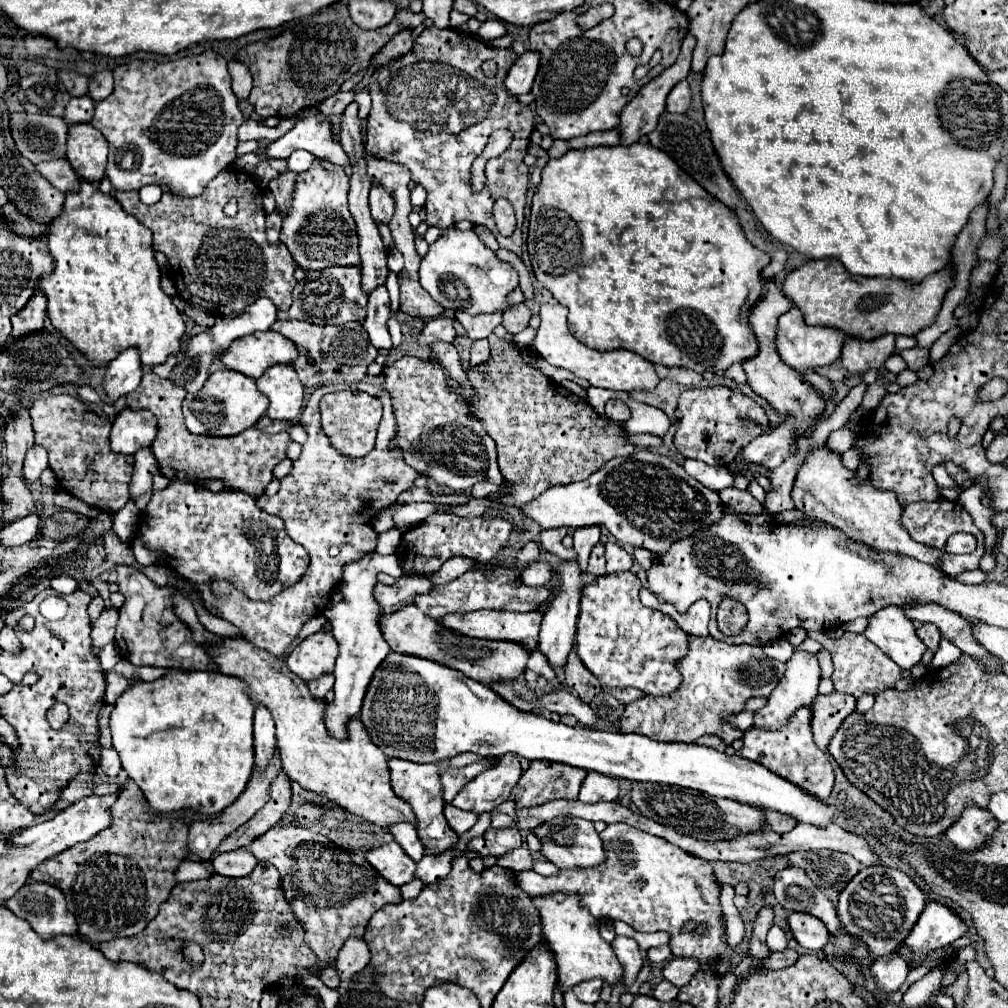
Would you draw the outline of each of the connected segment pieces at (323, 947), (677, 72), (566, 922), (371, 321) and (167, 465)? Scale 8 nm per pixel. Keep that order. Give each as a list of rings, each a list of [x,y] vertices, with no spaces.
[[[276,825],[246,847],[256,855],[256,859],[268,861],[278,869],[284,893],[304,927],[304,941],[324,967],[320,971],[320,979],[328,989],[336,989],[340,979],[334,967],[334,959],[346,937],[362,937],[370,917],[380,907],[386,903],[402,901],[400,889],[384,881],[384,877],[380,877],[368,863],[352,863],[352,853],[344,849],[330,849],[316,843],[306,847],[306,855],[298,859],[298,827]]]
[[[688,33],[682,41],[682,49],[680,49],[680,55],[678,55],[678,61],[666,69],[662,75],[658,75],[656,79],[652,79],[648,85],[644,85],[638,95],[628,103],[624,105],[624,109],[620,111],[620,123],[618,123],[618,131],[620,131],[620,145],[632,145],[636,141],[640,141],[644,135],[648,135],[650,131],[656,129],[656,119],[662,115],[664,107],[666,107],[666,97],[670,93],[670,89],[688,77],[688,71],[690,71],[690,59],[692,59],[692,51],[694,51],[694,45],[696,45],[696,39]]]
[[[556,893],[546,897],[534,897],[532,901],[540,909],[544,937],[558,961],[558,979],[562,991],[572,990],[574,985],[588,979],[602,979],[610,987],[614,987],[616,983],[624,983],[624,973],[608,973],[608,943],[598,933],[598,919],[592,917],[588,909],[580,907],[578,895]]]
[[[386,287],[374,289],[368,295],[368,315],[362,321],[362,327],[368,333],[368,339],[376,349],[394,349],[392,337],[388,331],[388,319],[390,319],[390,295]]]
[[[144,371],[142,383],[136,391],[126,395],[126,405],[132,409],[150,409],[158,419],[158,435],[152,443],[154,457],[158,459],[160,471],[170,481],[224,481],[228,489],[238,489],[258,497],[270,483],[270,469],[274,469],[280,459],[286,457],[286,445],[290,441],[288,433],[268,435],[256,427],[250,427],[234,437],[200,437],[188,433],[184,425],[184,415],[180,409],[180,397],[186,395],[184,389],[176,387],[168,379],[156,377],[152,371]]]

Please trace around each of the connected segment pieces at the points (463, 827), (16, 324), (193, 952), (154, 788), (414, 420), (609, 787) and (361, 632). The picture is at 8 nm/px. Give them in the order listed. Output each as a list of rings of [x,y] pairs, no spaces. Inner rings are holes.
[[[450,803],[444,805],[444,817],[448,819],[448,825],[456,831],[456,835],[466,833],[466,831],[468,831],[470,827],[474,827],[474,823],[478,821],[478,815],[476,815],[476,813],[468,813],[468,811],[456,809],[456,807],[452,807]]]
[[[36,291],[36,295],[28,301],[28,305],[12,317],[12,337],[10,341],[16,341],[16,337],[26,337],[30,333],[38,333],[44,329],[44,319],[46,319],[46,297]]]
[[[184,941],[184,961],[192,963],[192,965],[200,965],[200,961],[204,961],[202,947],[196,945],[194,941]]]
[[[170,671],[154,683],[136,681],[136,685],[120,695],[110,717],[112,747],[118,751],[124,771],[140,787],[154,813],[192,809],[212,817],[240,797],[254,767],[254,705],[244,689],[246,683],[242,679],[224,673]]]
[[[402,357],[386,369],[384,389],[392,395],[398,423],[392,445],[404,451],[410,467],[440,485],[452,487],[456,493],[464,493],[480,481],[504,485],[492,437],[480,421],[468,417],[468,407],[460,405],[460,397],[446,385],[444,371],[438,363]]]
[[[588,773],[578,799],[584,803],[598,803],[598,801],[616,801],[620,793],[620,781],[616,777],[608,777],[602,773]]]
[[[368,553],[362,559],[346,565],[344,579],[342,579],[344,601],[338,601],[338,603],[332,601],[324,609],[326,619],[332,623],[332,635],[336,637],[336,641],[340,645],[340,655],[338,655],[336,669],[334,669],[334,677],[336,677],[334,701],[326,703],[326,713],[324,713],[324,723],[326,723],[328,735],[332,735],[336,739],[348,737],[348,723],[352,719],[360,717],[360,709],[362,709],[364,693],[368,689],[368,681],[372,681],[374,671],[378,669],[378,665],[384,661],[384,657],[390,651],[388,643],[382,637],[380,625],[378,625],[382,609],[376,603],[376,599],[372,597],[372,589],[376,585],[376,575],[380,572],[395,578],[404,574],[404,571],[400,569],[396,555],[384,557],[378,553]]]

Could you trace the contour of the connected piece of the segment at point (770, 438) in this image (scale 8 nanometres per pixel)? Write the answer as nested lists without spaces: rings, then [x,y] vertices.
[[[788,419],[768,435],[756,437],[742,449],[744,461],[756,461],[756,465],[764,465],[764,469],[778,467],[790,455],[794,443],[792,431],[794,431],[794,419]]]

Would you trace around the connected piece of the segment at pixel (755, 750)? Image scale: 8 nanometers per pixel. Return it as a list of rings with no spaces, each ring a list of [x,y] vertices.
[[[800,707],[792,715],[792,721],[784,725],[784,729],[770,731],[770,729],[756,729],[756,725],[752,725],[748,731],[744,731],[744,737],[742,737],[744,745],[742,749],[736,751],[736,755],[764,765],[778,777],[784,777],[786,781],[800,785],[806,793],[812,793],[814,797],[820,797],[820,801],[826,801],[834,787],[835,776],[826,753],[818,749],[818,745],[814,743],[814,737],[810,731],[810,717],[812,717],[810,709]]]

